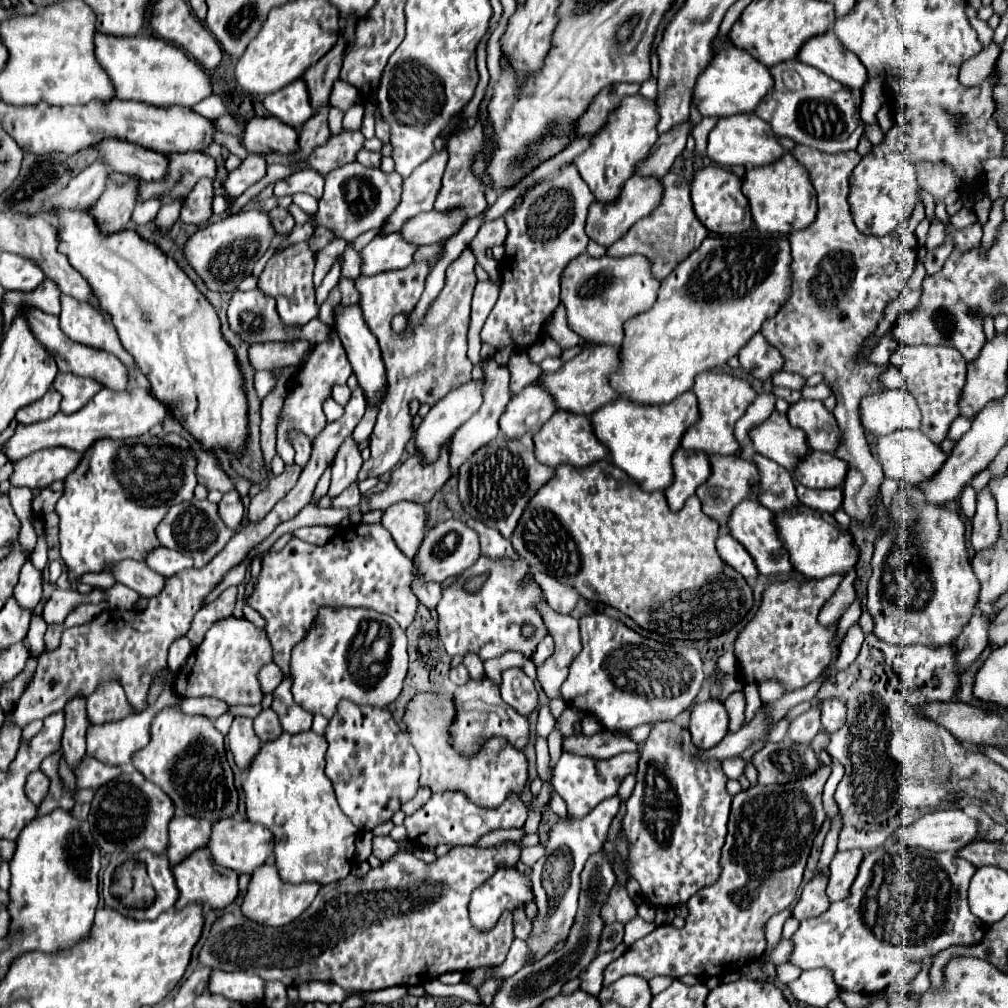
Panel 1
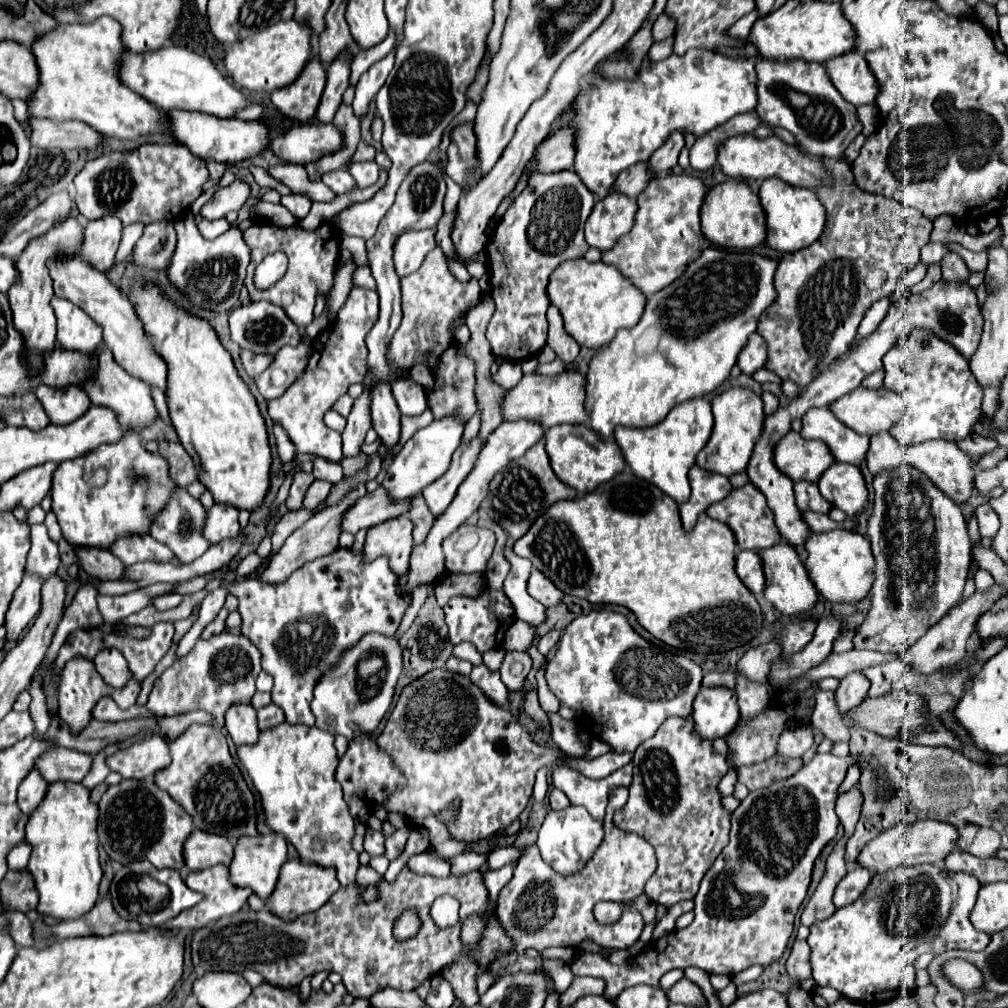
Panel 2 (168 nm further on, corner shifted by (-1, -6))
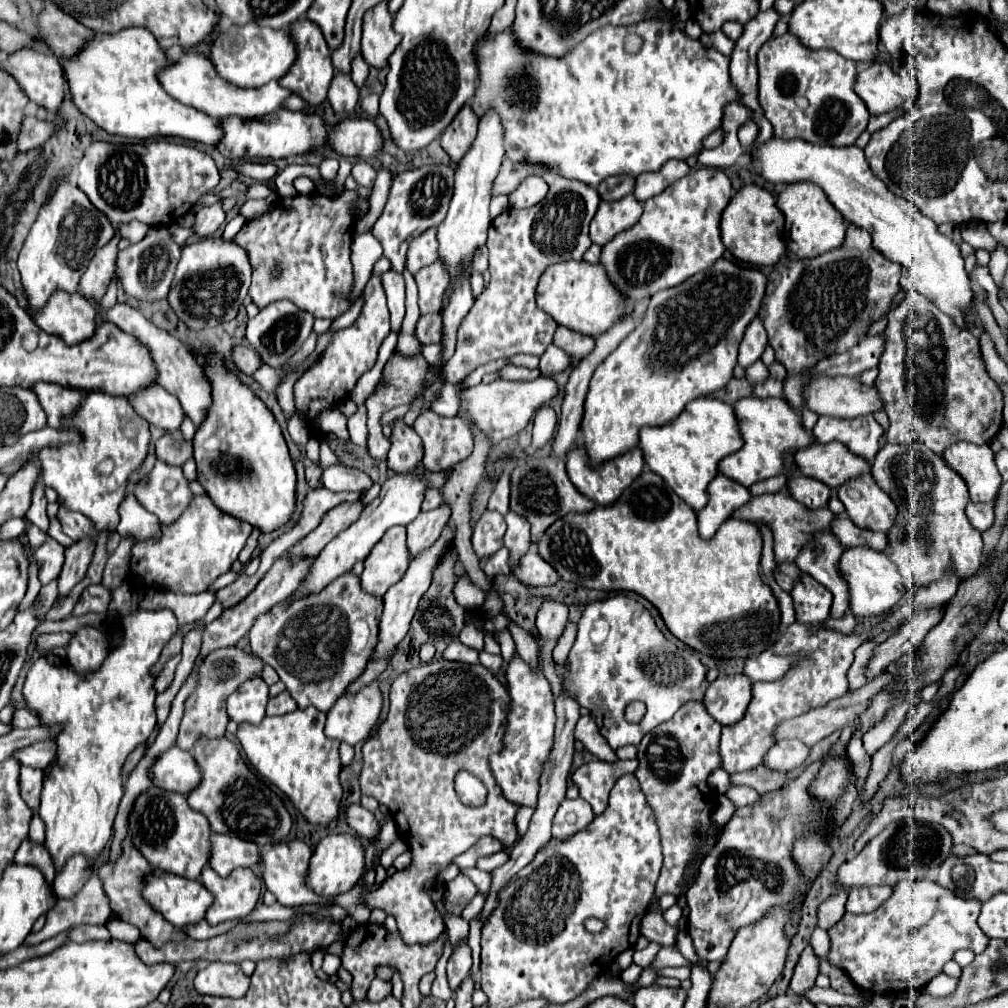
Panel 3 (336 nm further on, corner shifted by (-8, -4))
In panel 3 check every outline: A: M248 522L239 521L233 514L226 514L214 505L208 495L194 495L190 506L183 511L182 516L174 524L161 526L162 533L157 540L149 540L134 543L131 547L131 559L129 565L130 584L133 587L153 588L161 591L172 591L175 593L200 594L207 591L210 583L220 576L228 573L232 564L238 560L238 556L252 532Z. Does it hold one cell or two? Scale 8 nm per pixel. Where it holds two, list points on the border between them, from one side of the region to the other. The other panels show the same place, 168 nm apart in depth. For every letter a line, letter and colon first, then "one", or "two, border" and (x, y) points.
A: one

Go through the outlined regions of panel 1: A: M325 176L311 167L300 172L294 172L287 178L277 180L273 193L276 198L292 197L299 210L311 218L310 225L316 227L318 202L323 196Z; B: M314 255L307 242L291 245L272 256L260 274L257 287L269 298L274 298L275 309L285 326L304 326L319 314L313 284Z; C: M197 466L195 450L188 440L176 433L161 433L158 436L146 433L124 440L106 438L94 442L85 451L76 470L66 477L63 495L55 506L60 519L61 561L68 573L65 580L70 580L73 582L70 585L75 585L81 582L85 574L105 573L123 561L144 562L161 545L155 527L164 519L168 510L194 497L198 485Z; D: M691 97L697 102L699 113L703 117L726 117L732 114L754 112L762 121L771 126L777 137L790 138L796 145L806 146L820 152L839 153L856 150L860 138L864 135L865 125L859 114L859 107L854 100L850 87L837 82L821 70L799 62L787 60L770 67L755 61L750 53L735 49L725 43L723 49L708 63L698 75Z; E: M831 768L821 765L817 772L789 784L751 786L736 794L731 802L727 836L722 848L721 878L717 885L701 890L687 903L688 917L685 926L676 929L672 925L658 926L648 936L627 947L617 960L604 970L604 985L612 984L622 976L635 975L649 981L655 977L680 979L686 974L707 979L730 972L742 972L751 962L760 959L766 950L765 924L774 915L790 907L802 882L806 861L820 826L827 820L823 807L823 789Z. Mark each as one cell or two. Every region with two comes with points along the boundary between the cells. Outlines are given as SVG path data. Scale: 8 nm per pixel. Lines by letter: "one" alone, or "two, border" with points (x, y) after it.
A: two, border (291, 196), (294, 193), (302, 192), (319, 200)
B: one
C: one
D: two, border (769, 69), (769, 74), (774, 83), (773, 87), (762, 98), (754, 112)
E: one

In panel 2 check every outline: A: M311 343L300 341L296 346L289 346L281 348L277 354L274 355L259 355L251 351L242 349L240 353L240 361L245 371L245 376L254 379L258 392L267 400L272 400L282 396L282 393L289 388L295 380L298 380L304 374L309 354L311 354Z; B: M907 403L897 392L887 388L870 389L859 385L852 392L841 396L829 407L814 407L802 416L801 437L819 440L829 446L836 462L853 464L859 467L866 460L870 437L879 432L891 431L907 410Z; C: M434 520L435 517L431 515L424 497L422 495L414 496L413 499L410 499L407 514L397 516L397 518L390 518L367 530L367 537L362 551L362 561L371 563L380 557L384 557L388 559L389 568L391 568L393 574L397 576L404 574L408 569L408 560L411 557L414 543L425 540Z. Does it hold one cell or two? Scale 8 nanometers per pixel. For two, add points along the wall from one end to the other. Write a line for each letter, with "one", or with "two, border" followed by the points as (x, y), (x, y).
A: two, border (274, 355), (266, 368), (254, 379)
B: two, border (828, 407), (840, 421), (869, 437)
C: two, border (407, 514), (411, 523), (411, 536), (414, 542)

